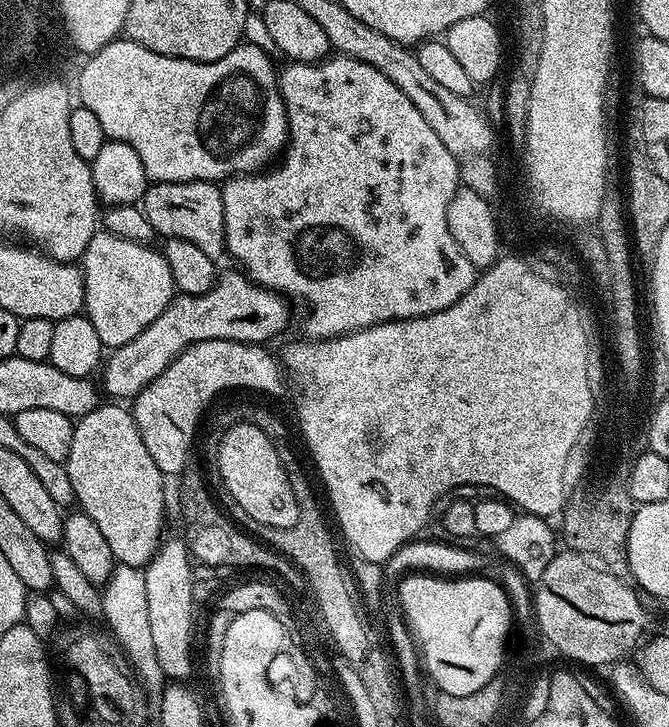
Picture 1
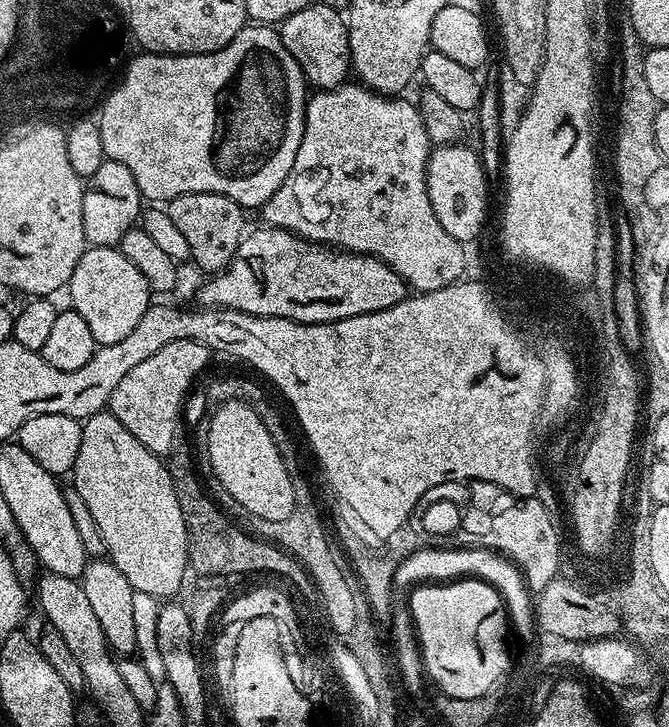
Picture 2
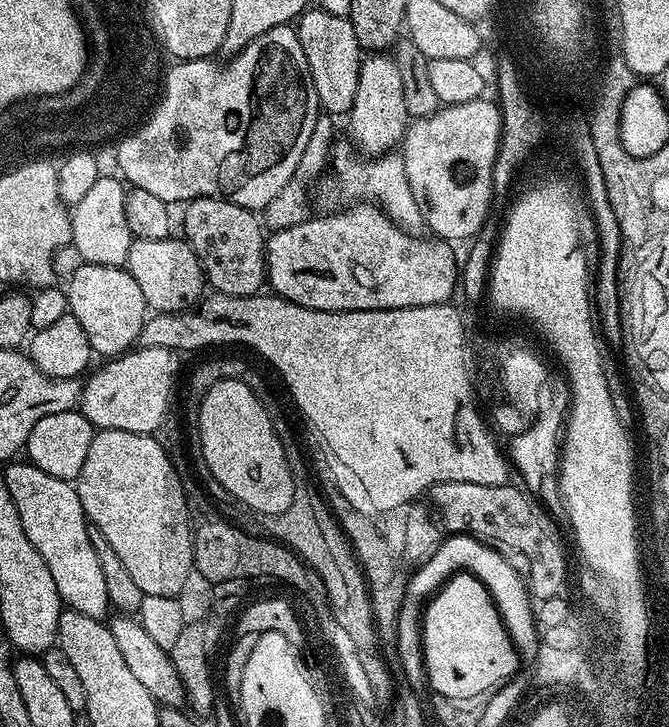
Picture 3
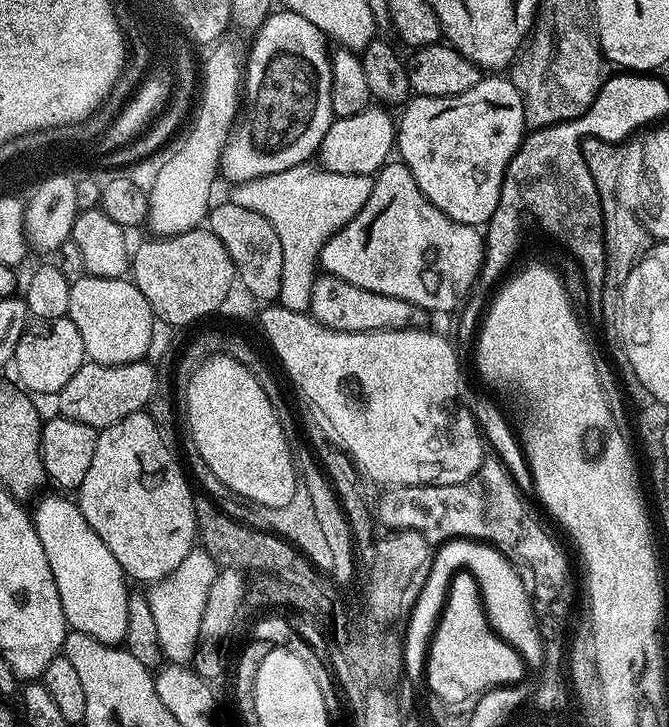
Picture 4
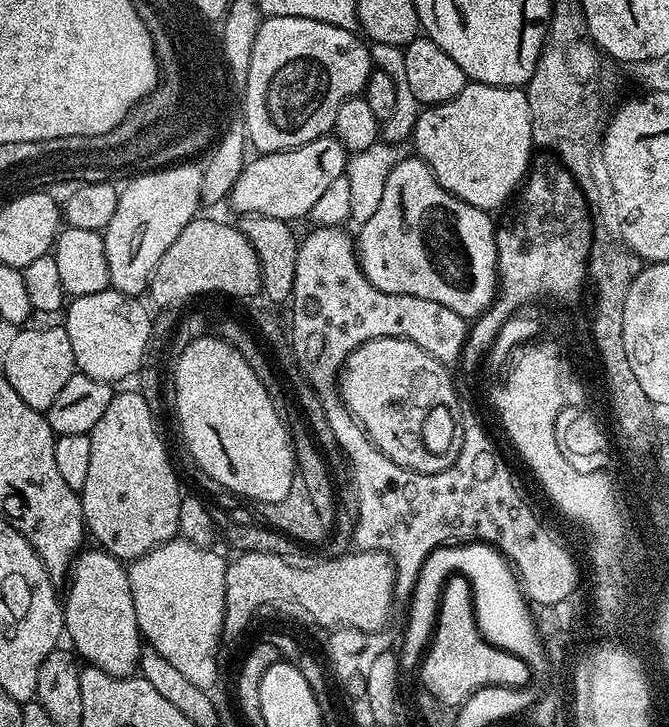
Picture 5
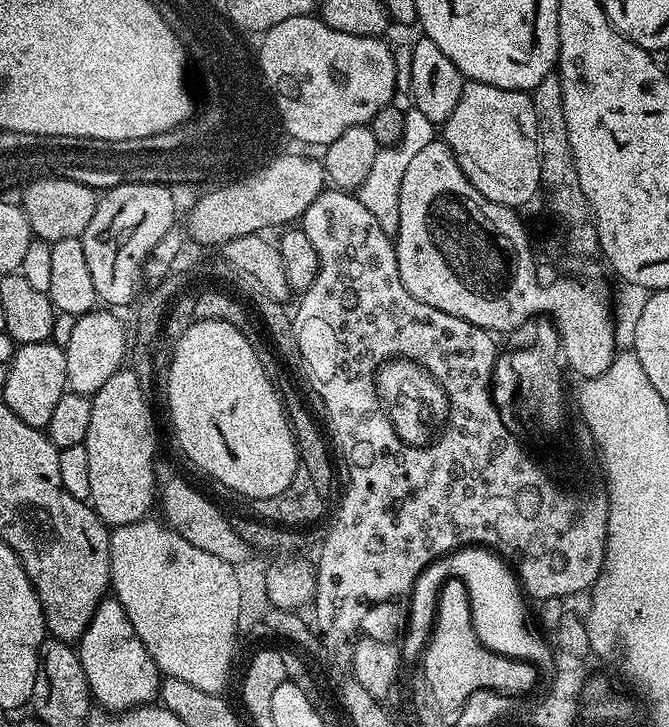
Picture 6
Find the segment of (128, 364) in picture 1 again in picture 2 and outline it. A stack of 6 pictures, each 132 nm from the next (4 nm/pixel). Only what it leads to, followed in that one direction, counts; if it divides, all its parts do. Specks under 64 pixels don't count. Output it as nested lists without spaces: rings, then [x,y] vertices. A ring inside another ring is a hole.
[[[263,226],[247,233],[238,246],[234,258],[222,272],[217,272],[200,288],[204,308],[229,308],[255,316],[286,318],[299,324],[325,324],[358,314],[381,312],[409,295],[410,289],[402,277],[386,261],[376,256],[362,256],[335,246],[314,244],[284,228]]]

